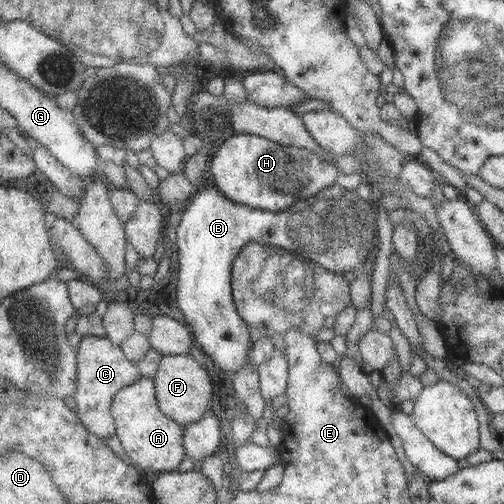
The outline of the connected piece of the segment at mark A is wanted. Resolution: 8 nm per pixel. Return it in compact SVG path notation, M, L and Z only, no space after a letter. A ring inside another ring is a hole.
M141 376L134 385L116 394L111 414L115 417L116 436L128 458L143 472L176 471L186 458L183 445L183 426L164 415L159 408L154 380Z

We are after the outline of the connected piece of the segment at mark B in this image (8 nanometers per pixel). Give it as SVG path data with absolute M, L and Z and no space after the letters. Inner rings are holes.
M207 183L200 191L195 191L177 227L177 246L179 272L177 283L178 308L182 310L198 348L210 356L215 364L224 371L240 370L252 361L250 331L238 314L231 288L231 274L234 259L249 242L272 245L297 253L305 260L315 261L330 272L344 275L347 272L362 270L372 250L379 246L376 240L377 208L375 199L361 199L354 190L347 190L334 183L314 196L307 196L283 211L252 208L229 199L212 183Z

